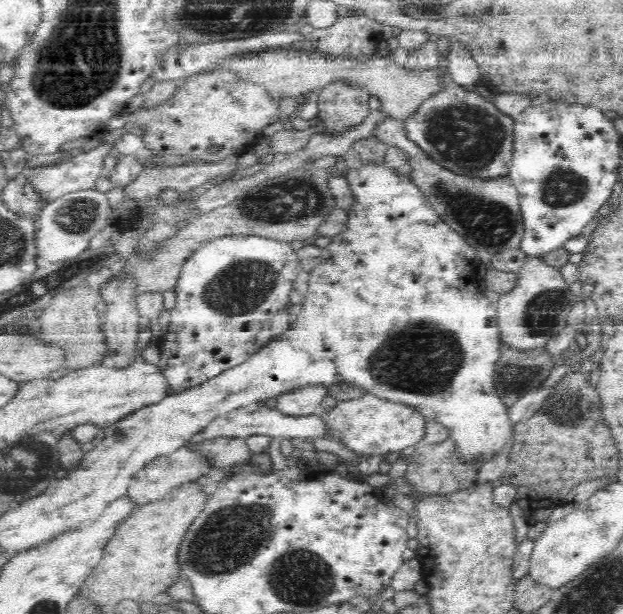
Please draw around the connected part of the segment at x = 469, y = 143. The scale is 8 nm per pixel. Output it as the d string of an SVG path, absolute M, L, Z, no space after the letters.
M453 84L453 86L444 86L436 94L425 98L421 106L417 106L417 110L400 120L404 137L435 163L459 174L493 177L509 173L514 153L515 116L500 110L494 102L487 100L485 96L481 96L471 88L472 85Z

